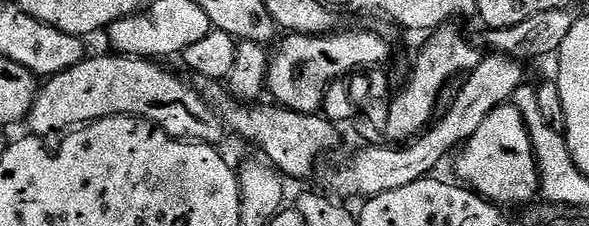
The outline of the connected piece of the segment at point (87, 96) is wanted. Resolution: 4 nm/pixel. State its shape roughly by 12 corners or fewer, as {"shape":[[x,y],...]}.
{"shape":[[85,56],[39,86],[26,118],[48,139],[107,117],[220,143],[191,84],[155,60]]}

